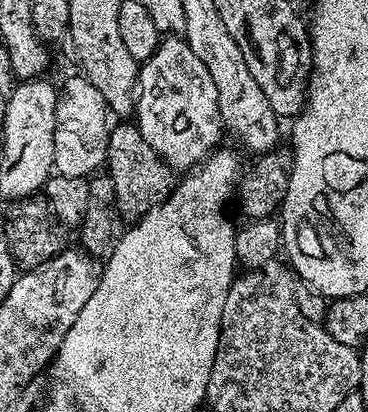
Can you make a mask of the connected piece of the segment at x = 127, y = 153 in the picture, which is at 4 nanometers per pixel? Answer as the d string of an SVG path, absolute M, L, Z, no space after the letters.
M123 121L120 127L117 125L110 128L108 137L108 149L105 162L106 174L113 181L113 193L117 193L116 209L121 213L124 224L138 223L145 218L154 207L166 201L175 189L177 175L173 168L163 160L141 137L138 126L131 121Z

